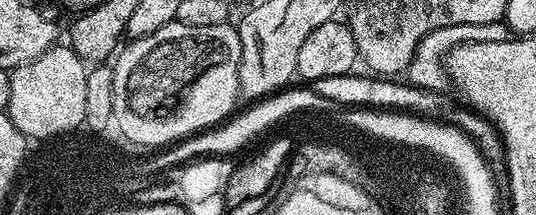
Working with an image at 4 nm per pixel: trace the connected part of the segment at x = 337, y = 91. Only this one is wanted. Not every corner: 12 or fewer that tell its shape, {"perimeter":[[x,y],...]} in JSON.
{"perimeter":[[360,72],[311,89],[342,108],[401,110],[462,130],[498,191],[505,145],[489,118],[444,89]]}

